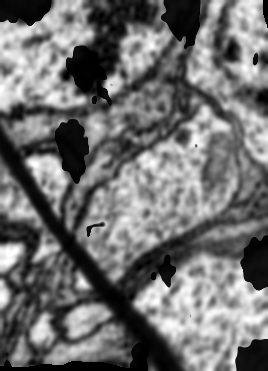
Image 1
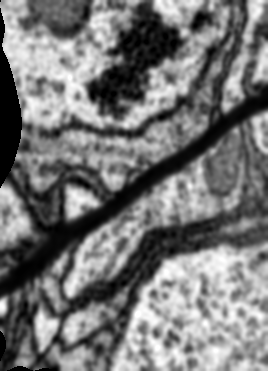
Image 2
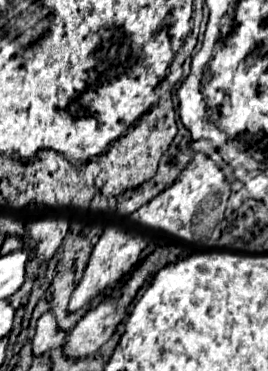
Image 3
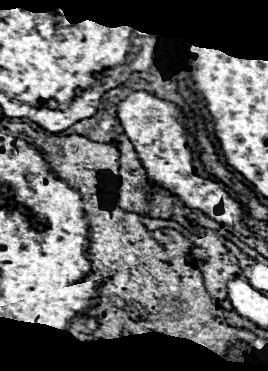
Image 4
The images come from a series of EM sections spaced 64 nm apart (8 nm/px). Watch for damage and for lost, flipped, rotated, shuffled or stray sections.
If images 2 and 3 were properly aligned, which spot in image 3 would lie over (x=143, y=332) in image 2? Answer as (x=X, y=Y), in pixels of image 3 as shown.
(x=139, y=349)

